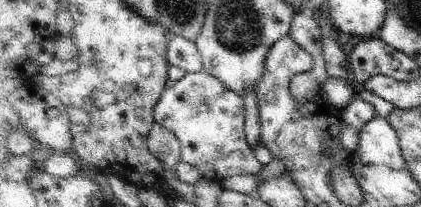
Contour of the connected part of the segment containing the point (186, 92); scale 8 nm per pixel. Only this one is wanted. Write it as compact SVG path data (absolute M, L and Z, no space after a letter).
M205 70L198 73L186 73L173 87L169 87L165 91L155 114L157 123L167 126L169 130L178 134L183 144L184 160L191 162L193 166L199 166L204 178L223 183L236 176L257 176L263 172L264 163L261 162L260 158L257 158L257 154L247 142L247 132L245 132L247 106L245 106L245 100L241 94L231 90L217 76L213 76Z

